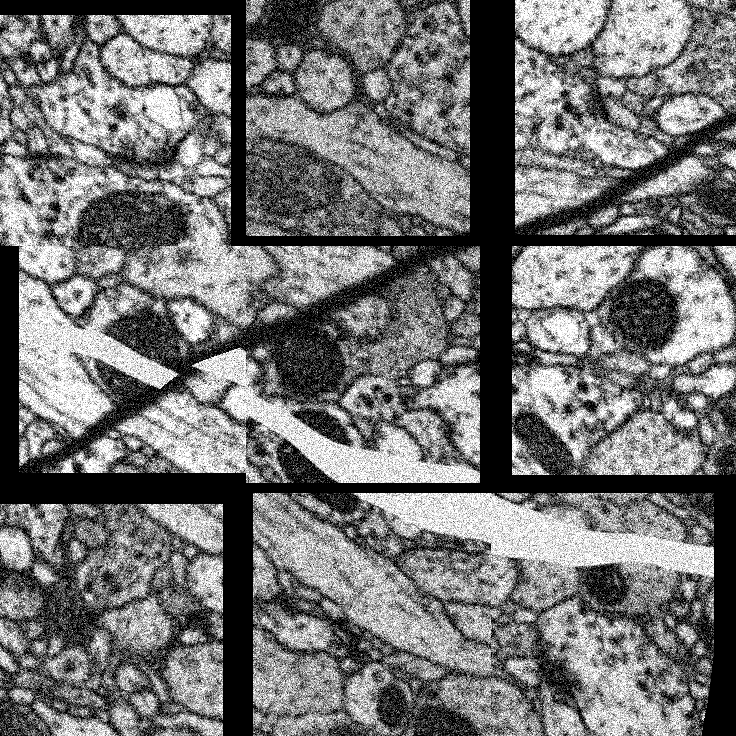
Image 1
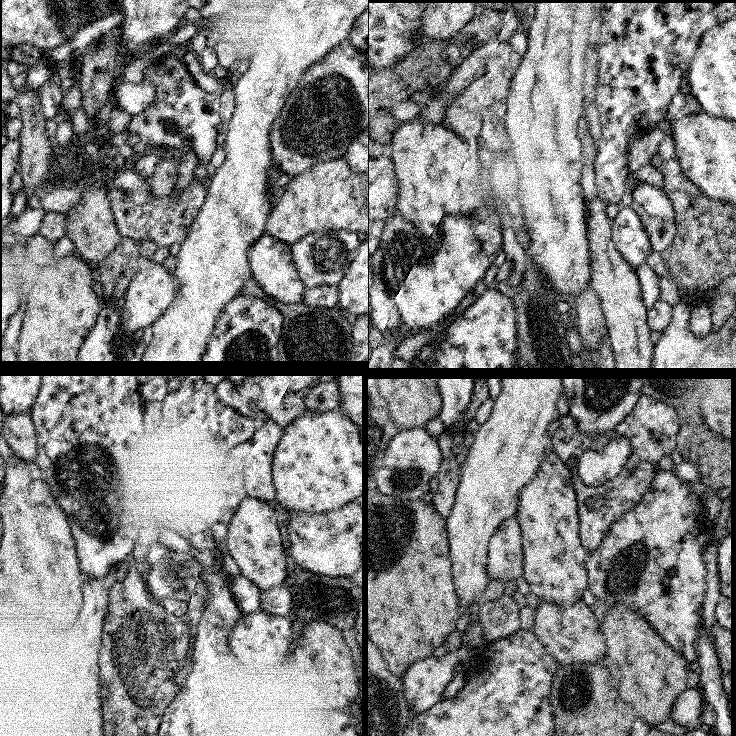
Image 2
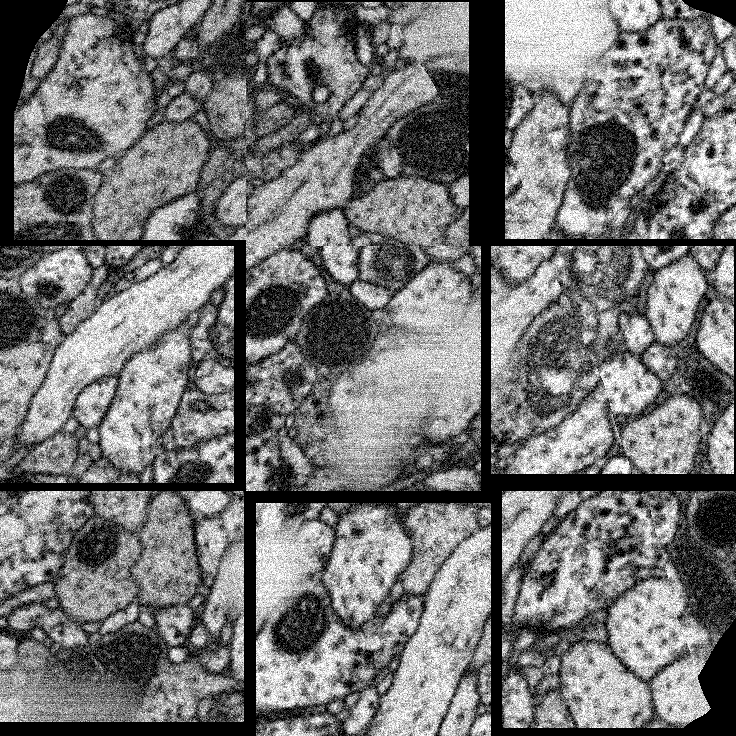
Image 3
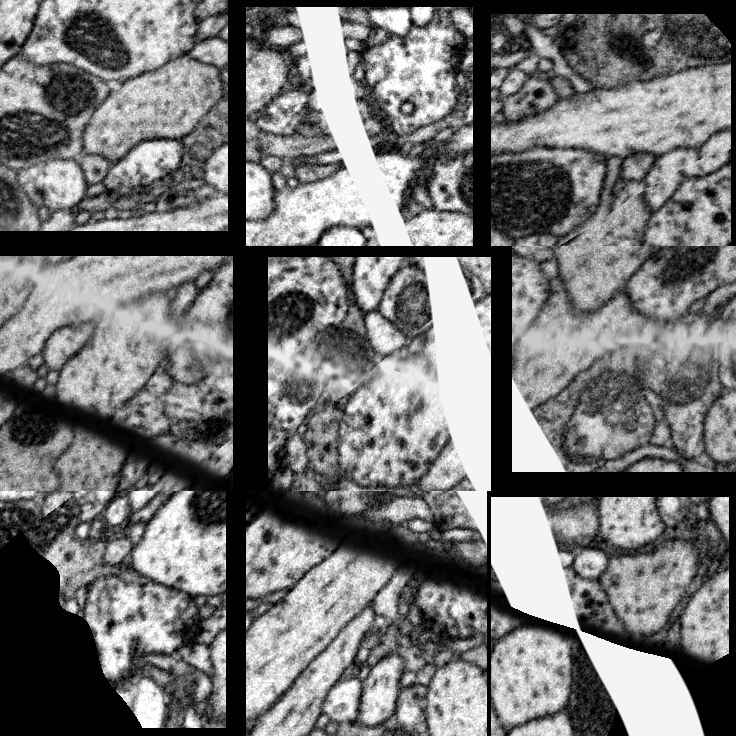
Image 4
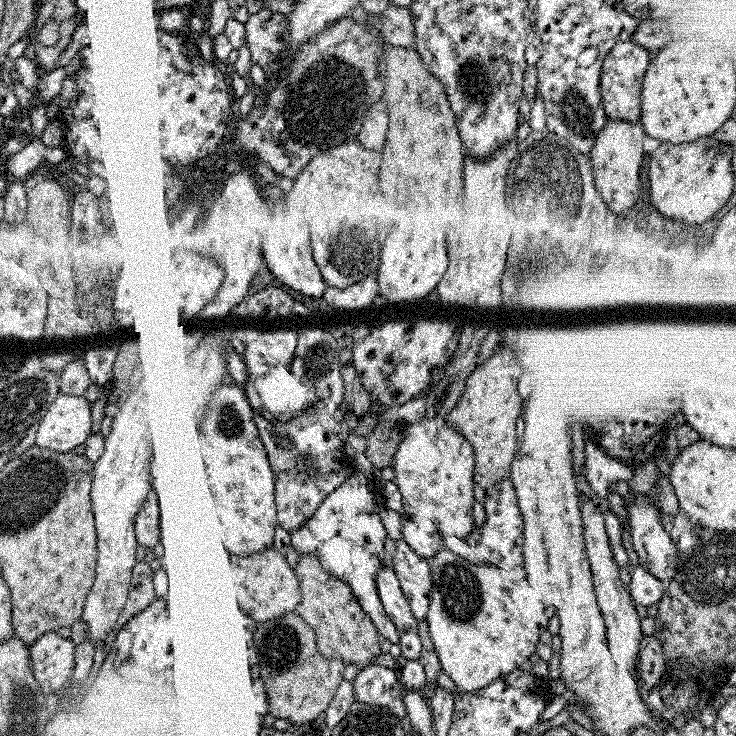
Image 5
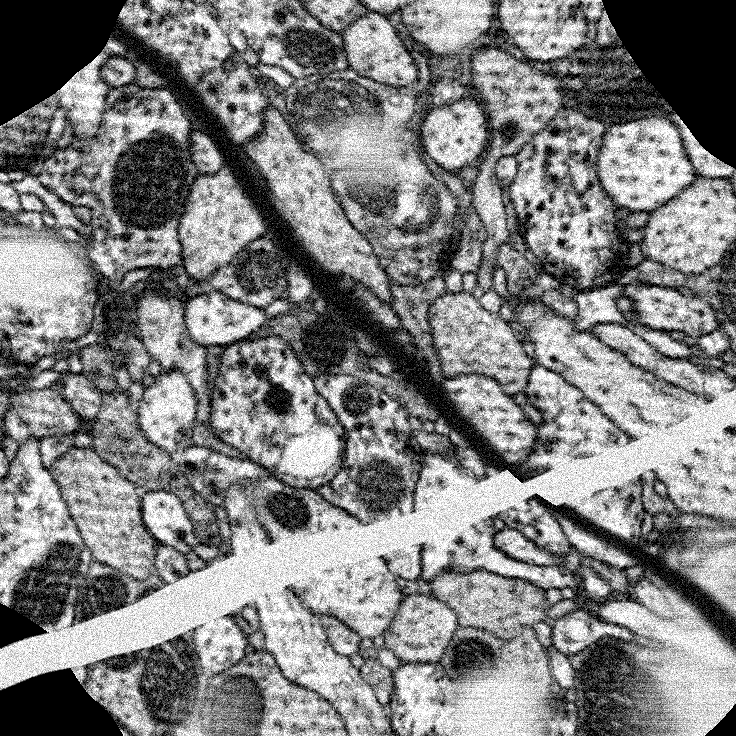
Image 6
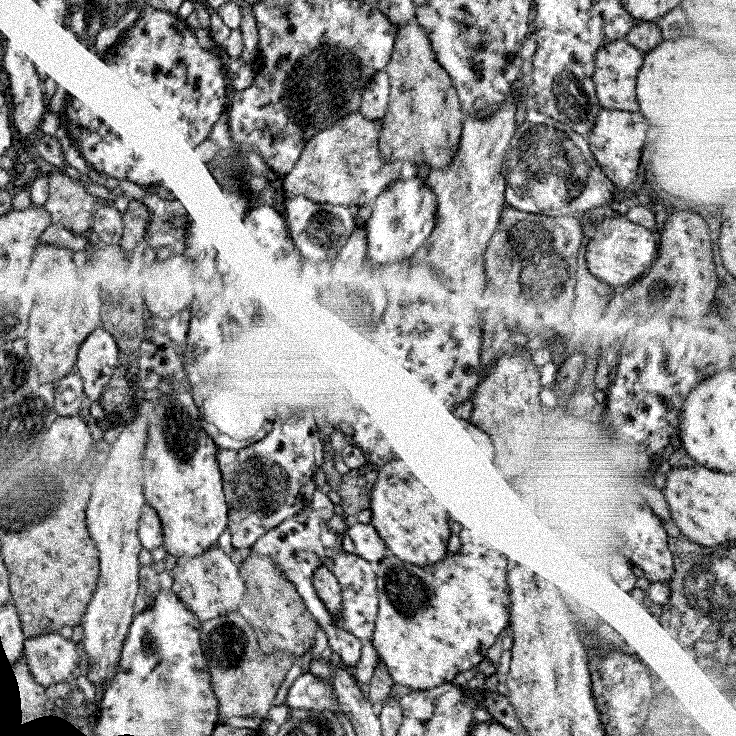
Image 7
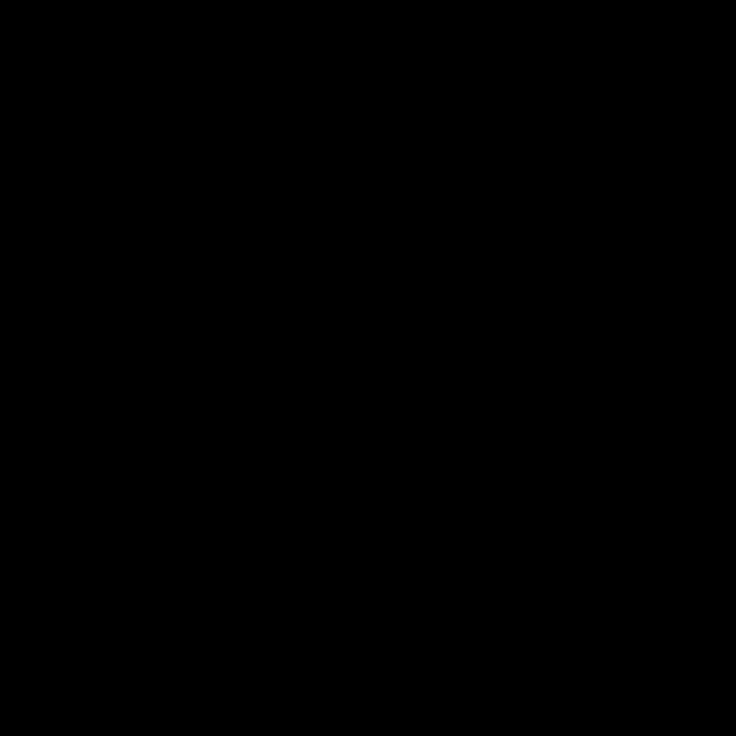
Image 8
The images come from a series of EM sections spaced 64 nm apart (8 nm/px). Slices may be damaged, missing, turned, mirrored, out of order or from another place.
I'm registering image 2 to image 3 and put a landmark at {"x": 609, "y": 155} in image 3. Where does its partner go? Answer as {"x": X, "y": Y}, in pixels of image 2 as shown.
{"x": 92, "y": 476}

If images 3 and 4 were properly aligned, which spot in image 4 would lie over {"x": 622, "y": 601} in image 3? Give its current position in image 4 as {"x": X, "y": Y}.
{"x": 511, "y": 644}

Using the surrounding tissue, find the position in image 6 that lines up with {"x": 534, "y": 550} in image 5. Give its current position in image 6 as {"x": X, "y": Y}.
{"x": 607, "y": 402}

